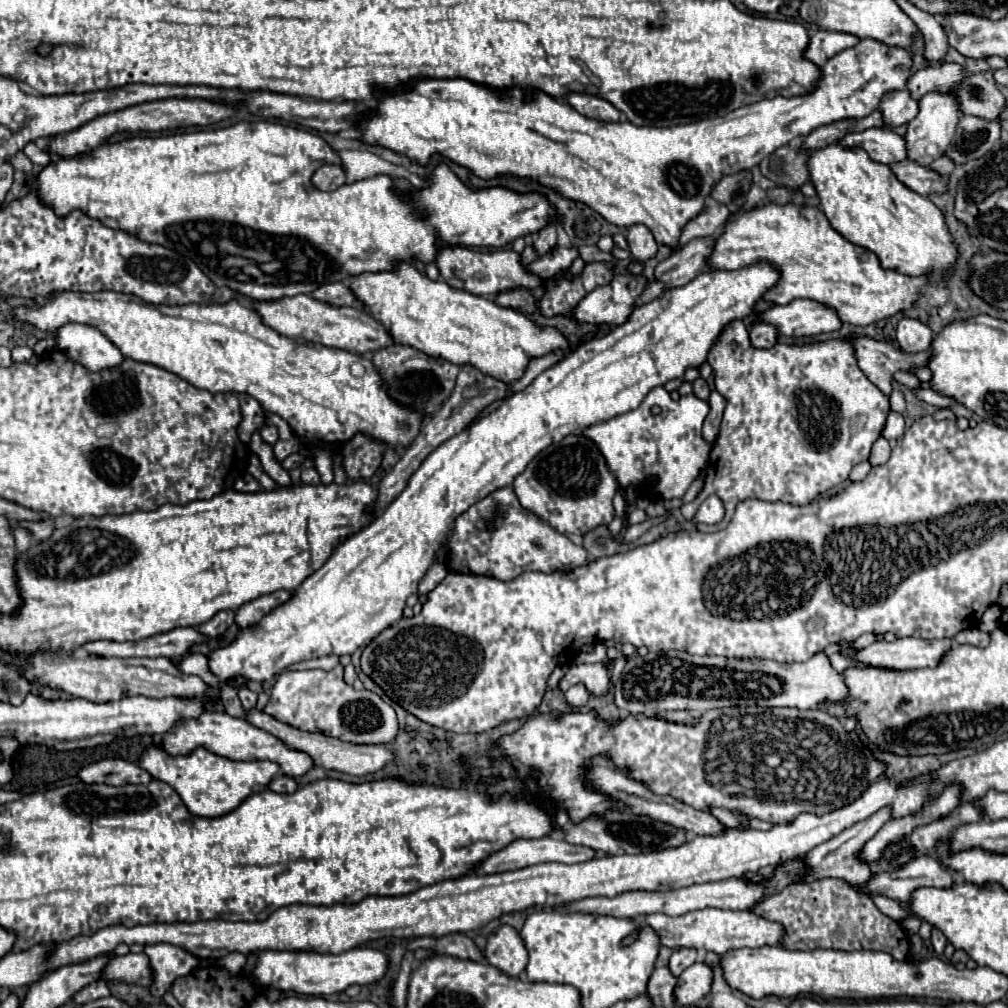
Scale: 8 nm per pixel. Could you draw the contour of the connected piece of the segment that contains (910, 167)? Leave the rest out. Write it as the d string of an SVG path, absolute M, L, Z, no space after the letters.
M902 160L902 162L894 162L890 164L890 170L894 172L894 176L908 186L910 190L914 190L916 194L928 196L932 192L944 192L946 190L946 182L948 178L932 172L930 168L924 166L914 166L914 162L910 160Z

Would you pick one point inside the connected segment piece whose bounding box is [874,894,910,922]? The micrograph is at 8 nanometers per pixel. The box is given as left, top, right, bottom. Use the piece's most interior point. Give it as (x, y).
(887, 906)

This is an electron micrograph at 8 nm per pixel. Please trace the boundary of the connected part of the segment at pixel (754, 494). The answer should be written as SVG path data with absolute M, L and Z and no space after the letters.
M734 320L730 324L724 326L722 334L716 338L714 346L710 348L708 352L708 360L706 360L712 368L714 368L714 384L716 384L716 390L726 398L728 406L724 410L724 420L722 420L722 426L720 426L720 434L712 446L712 452L710 452L710 460L708 460L708 466L706 466L706 480L704 480L704 488L700 490L700 494L688 502L688 504L682 504L680 512L686 520L694 520L696 516L696 510L700 508L700 504L710 496L710 494L716 494L722 502L724 502L724 508L726 508L726 516L720 524L714 524L714 526L708 526L708 524L696 524L696 528L700 532L716 532L716 530L722 530L728 526L728 522L732 520L734 516L734 508L738 506L738 502L744 502L744 500L750 500L750 498L756 498L756 500L766 500L766 502L788 502L788 504L796 504L796 506L806 506L810 504L818 494L824 494L826 490L842 484L848 480L848 474L850 470L860 464L862 460L868 460L870 456L870 448L872 444L878 440L880 432L882 432L882 426L886 422L886 416L890 412L890 404L888 404L888 396L884 396L864 374L862 370L858 368L856 364L856 358L854 358L854 350L850 346L850 342L846 340L824 340L824 342L814 342L814 344L774 344L772 348L768 350L754 350L748 342L748 330L746 330L746 324L742 320Z

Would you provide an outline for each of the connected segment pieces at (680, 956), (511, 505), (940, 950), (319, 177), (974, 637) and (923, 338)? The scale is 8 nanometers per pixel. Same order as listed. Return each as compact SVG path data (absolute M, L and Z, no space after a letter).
M680 948L680 950L676 950L676 952L670 956L668 968L670 968L670 972L672 972L674 976L680 976L682 970L688 968L688 966L692 966L694 962L696 962L696 950L694 950L694 948Z
M510 486L488 494L462 512L456 518L448 544L448 570L460 574L486 574L498 580L510 580L528 570L570 570L588 562L588 552L582 546L572 544L538 516L524 510Z
M932 930L932 946L934 946L934 952L938 954L938 956L944 956L944 948L946 948L946 944L948 944L948 940L946 940L946 936L940 932L940 930Z
M334 164L320 166L312 176L312 184L318 190L336 190L344 182L346 182L346 174L344 174L342 166L334 166Z
M966 628L962 632L958 632L952 642L956 644L972 644L972 646L980 646L980 648L986 648L990 644L990 634L988 632L982 632L978 628Z
M902 318L896 328L896 340L904 352L924 352L930 348L932 330L916 318Z

